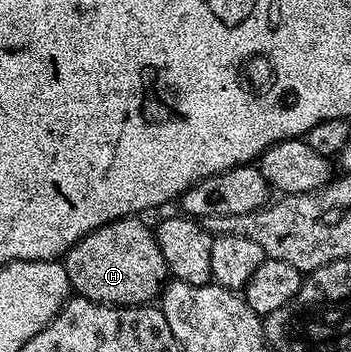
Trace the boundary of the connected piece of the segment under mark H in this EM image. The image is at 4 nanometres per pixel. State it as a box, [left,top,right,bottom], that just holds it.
[64,215,168,305]

